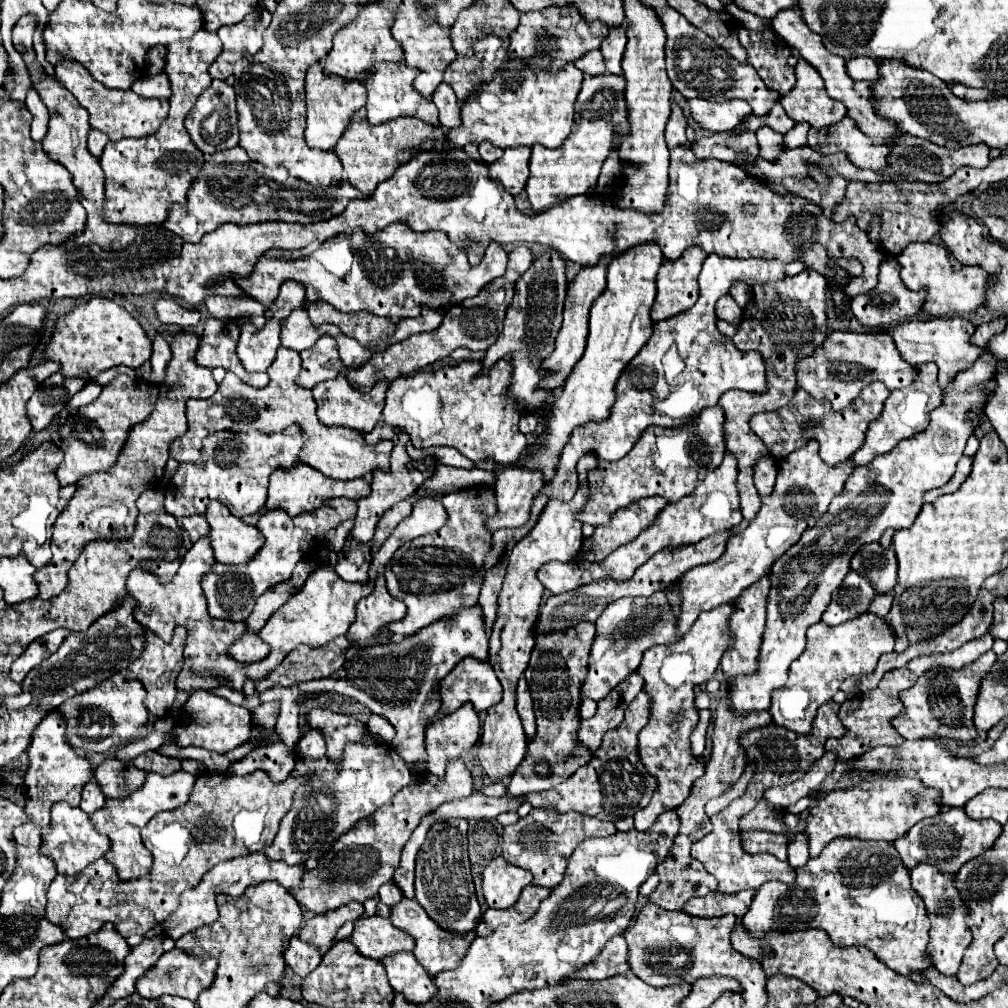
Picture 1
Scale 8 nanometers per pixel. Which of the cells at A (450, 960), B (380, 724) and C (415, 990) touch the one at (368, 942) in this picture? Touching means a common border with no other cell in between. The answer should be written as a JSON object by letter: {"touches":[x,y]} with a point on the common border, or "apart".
{"A":{"touches":[403,931]},"B":"apart","C":{"touches":[395,953]}}

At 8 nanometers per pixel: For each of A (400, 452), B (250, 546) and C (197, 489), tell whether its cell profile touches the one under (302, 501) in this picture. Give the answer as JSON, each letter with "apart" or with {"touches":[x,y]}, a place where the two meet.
{"A":{"touches":[367,495]},"B":"apart","C":{"touches":[271,475]}}

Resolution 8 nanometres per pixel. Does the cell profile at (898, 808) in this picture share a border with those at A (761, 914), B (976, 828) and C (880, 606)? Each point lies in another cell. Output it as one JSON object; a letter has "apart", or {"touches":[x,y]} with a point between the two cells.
{"A":{"touches":[853,838]},"B":{"touches":[916,823]},"C":"apart"}

